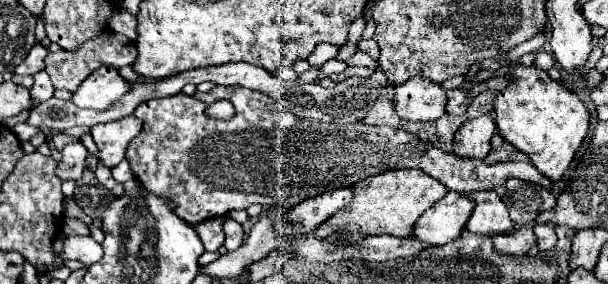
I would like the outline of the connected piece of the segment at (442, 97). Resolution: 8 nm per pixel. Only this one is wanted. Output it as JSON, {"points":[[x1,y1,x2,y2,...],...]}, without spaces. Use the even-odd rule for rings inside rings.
{"points":[[410,78,396,86,396,112,404,120,436,120,446,108,446,90,428,78]]}

